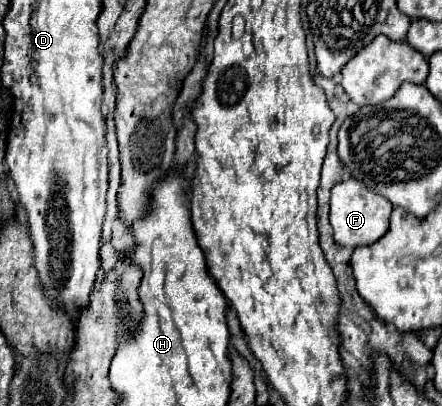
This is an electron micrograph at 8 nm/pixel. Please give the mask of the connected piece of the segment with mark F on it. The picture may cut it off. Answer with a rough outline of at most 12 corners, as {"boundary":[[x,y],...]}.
{"boundary":[[354,177],[330,197],[334,241],[376,243],[394,207]]}

